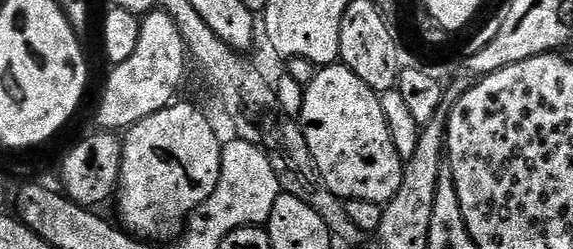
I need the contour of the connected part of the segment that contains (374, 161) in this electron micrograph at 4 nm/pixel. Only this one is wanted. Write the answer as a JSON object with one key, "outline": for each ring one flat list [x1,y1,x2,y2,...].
{"outline":[[341,63,319,68,303,93,306,94,302,97,302,117,300,116,302,134,308,143,308,151,312,151,314,166,322,176,322,184,340,198,351,201,364,199,385,206,401,187,404,162,396,155,396,147,392,147,392,135,388,135,381,96,372,92,368,83,360,79,360,75]]}

